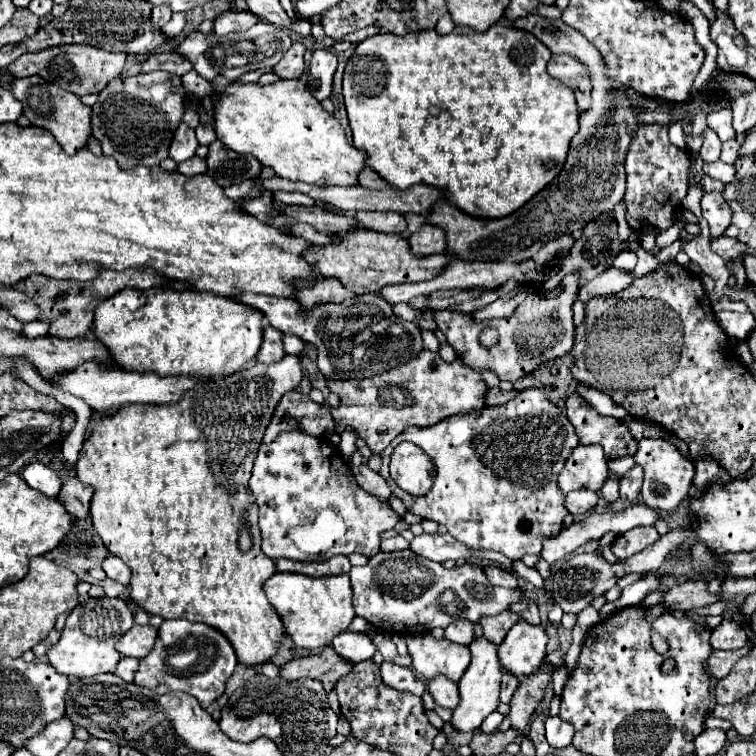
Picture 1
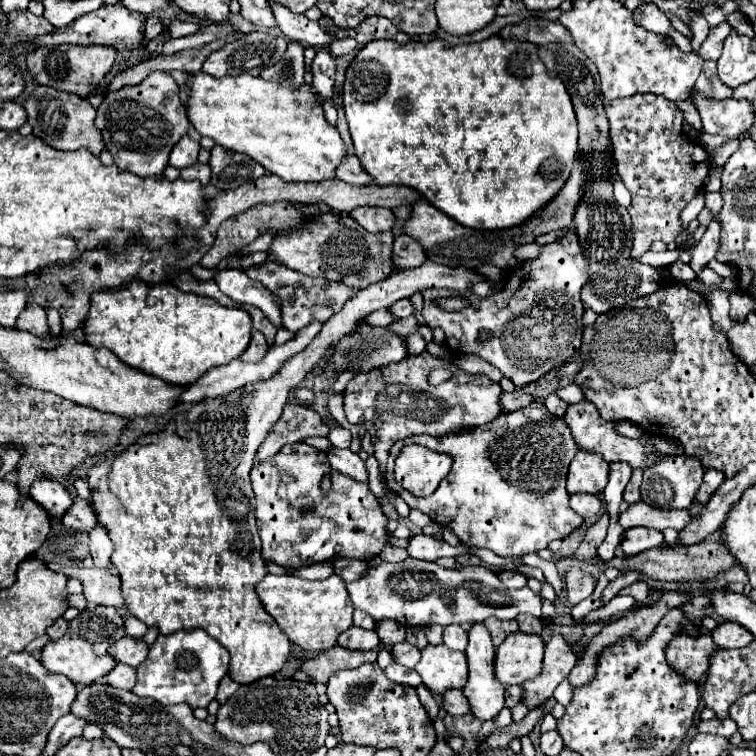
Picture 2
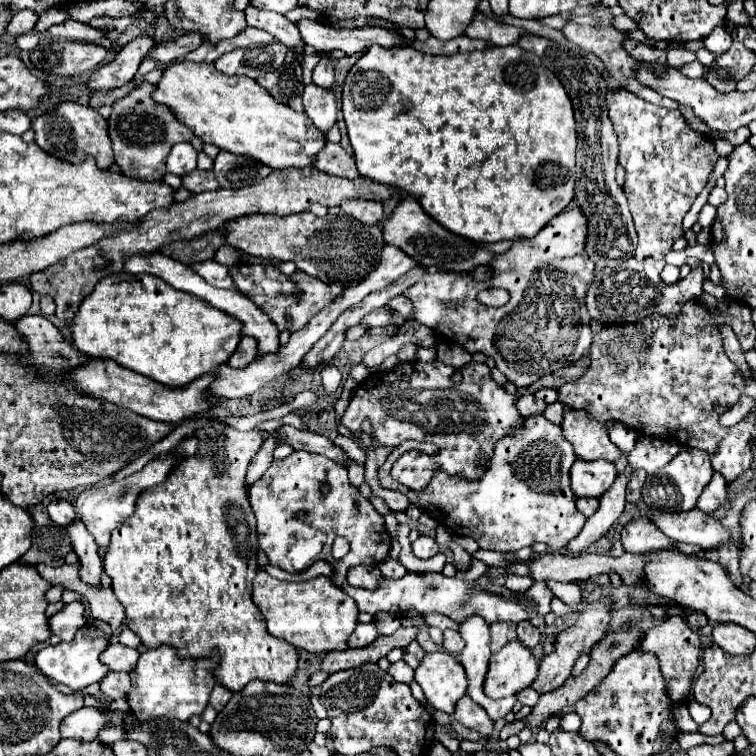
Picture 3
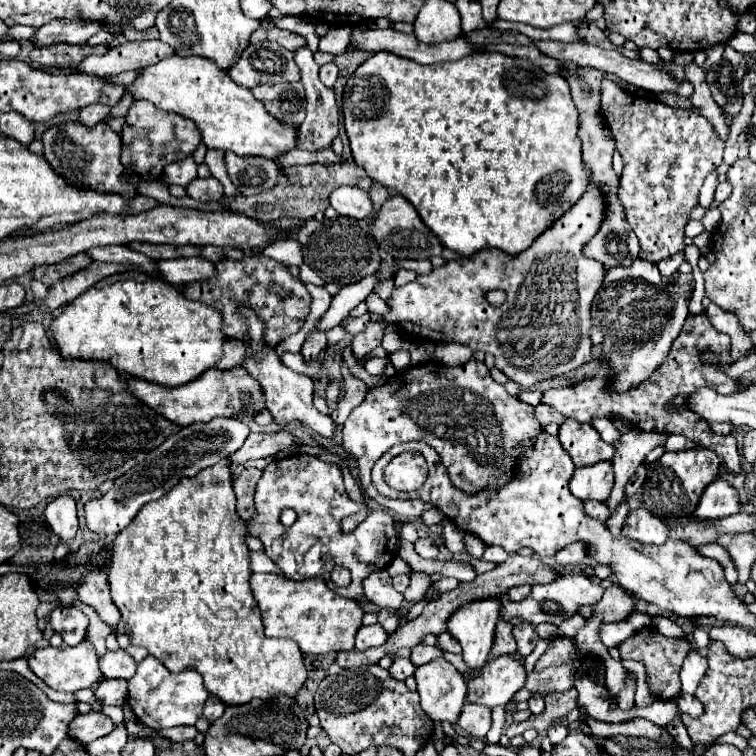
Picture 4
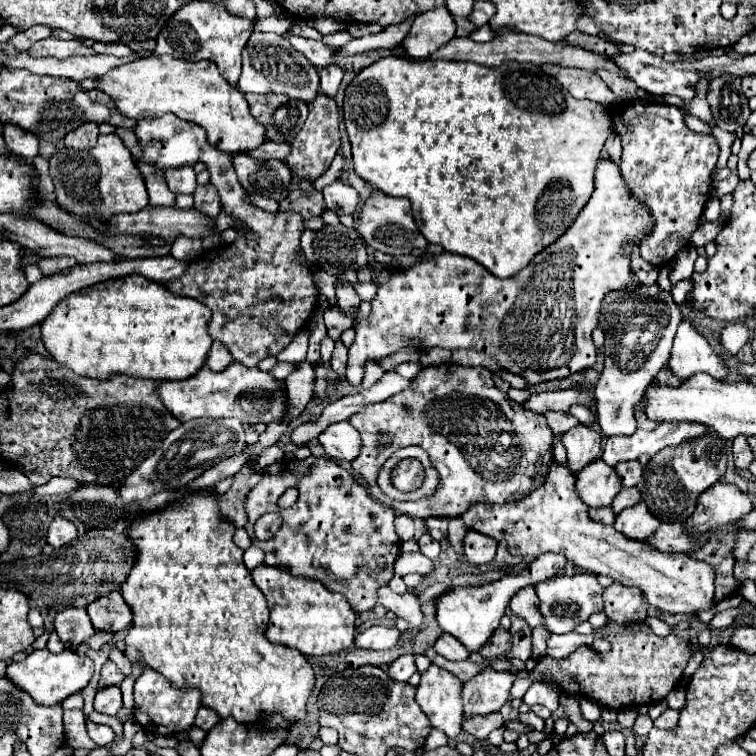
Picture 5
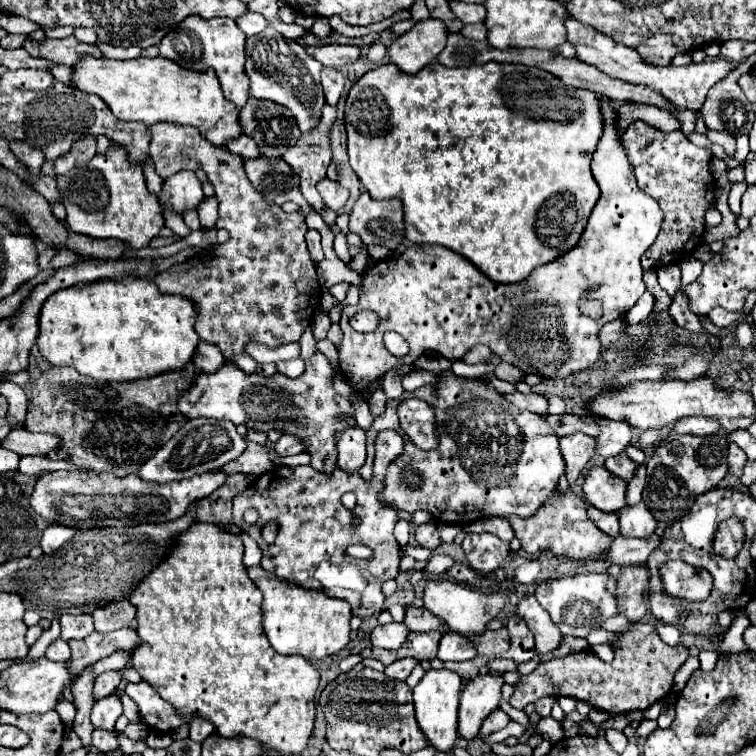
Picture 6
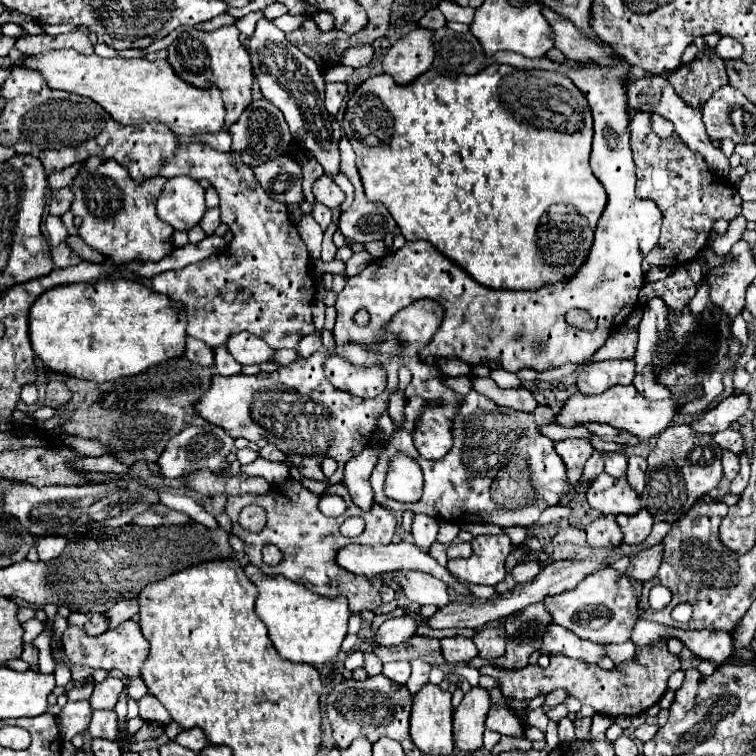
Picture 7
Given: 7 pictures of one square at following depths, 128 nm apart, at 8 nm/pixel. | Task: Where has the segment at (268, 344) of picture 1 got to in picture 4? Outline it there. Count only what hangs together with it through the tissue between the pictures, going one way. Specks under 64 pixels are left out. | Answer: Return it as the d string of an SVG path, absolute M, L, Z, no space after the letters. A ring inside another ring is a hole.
M236 340L236 342L230 342L230 344L224 346L222 358L218 360L216 368L228 370L228 368L234 368L236 364L242 364L242 362L244 362L244 344L240 344L240 342Z

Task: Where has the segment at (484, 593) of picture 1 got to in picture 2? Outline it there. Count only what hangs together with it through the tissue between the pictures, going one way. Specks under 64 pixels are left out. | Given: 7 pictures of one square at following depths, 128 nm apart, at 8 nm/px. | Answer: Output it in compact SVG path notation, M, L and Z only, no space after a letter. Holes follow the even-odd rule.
M404 560L400 564L382 562L370 568L360 580L348 582L346 590L354 608L368 612L376 622L390 618L404 626L428 626L428 624L476 624L486 618L512 620L518 614L542 616L542 596L534 594L528 586L520 590L504 588L496 572L486 566L466 566L460 570L442 568L436 562Z

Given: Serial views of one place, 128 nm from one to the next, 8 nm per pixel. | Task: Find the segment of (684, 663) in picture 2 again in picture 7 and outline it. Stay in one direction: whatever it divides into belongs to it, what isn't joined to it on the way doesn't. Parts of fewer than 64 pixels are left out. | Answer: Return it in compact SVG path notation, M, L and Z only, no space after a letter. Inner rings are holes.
M654 644L652 648L636 648L636 658L626 664L618 664L614 670L604 672L594 664L580 664L578 660L568 660L568 656L550 656L550 666L540 668L538 664L522 670L496 670L492 666L480 668L480 674L498 680L498 688L506 698L532 700L540 694L548 694L556 688L568 690L582 704L594 708L608 716L636 716L654 706L666 692L666 682L672 672L680 670L678 656L670 654L666 644Z

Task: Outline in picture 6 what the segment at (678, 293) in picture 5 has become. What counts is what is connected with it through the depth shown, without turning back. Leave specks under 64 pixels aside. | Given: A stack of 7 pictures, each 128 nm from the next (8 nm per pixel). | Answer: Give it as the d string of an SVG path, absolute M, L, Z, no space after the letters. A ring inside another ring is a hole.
M678 264L661 266L657 270L658 282L668 295L674 297L676 290L681 286L681 269Z

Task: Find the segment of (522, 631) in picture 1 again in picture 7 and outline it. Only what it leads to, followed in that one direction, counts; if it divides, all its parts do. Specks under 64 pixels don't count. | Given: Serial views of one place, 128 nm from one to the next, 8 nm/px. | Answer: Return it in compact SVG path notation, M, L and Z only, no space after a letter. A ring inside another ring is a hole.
M474 686L454 710L454 746L460 752L476 752L482 748L482 732L486 712L492 700L488 692L480 686Z

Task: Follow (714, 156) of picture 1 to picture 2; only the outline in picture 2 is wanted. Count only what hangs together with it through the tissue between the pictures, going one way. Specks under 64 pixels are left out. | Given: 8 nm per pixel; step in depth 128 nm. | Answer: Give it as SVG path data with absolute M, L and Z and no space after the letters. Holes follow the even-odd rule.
M682 100L682 102L674 102L680 110L682 110L682 114L684 114L684 118L686 118L686 122L690 122L696 130L700 130L702 132L702 122L700 122L700 114L696 112L696 108L694 108L694 104L692 102L688 102L688 100Z

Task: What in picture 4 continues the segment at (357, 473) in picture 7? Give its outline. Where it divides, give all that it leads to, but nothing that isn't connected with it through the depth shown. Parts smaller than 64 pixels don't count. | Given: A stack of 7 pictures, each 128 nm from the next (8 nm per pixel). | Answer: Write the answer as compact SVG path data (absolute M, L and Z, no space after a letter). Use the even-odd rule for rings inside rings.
M244 312L244 316L248 316L248 326L250 326L250 336L252 336L252 358L248 358L244 362L244 368L248 368L248 372L252 372L252 376L262 384L264 396L266 396L266 408L272 414L272 420L276 424L290 424L290 422L302 422L306 426L310 426L318 436L322 438L332 438L336 432L336 422L330 416L320 414L314 404L312 404L312 394L314 394L314 382L312 378L304 376L304 374L296 374L290 368L286 368L276 350L274 348L266 348L266 344L260 340L260 336L264 334L264 324L260 324L258 316L252 316L252 312Z

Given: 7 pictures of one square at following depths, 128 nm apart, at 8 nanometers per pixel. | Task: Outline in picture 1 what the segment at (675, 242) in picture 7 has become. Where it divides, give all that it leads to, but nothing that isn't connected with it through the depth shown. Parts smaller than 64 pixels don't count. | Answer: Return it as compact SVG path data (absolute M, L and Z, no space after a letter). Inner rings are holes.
M640 124L624 160L626 168L626 222L632 230L656 228L666 230L676 220L676 208L682 204L688 192L690 174L690 154L668 140L666 124Z

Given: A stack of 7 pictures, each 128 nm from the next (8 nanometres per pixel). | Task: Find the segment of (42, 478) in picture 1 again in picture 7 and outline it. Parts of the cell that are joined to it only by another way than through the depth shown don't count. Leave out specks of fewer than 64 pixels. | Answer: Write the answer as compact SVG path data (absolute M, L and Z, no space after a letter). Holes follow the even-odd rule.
M44 536L44 540L38 540L38 556L42 562L46 560L52 560L52 558L58 558L66 546L66 538L62 536Z

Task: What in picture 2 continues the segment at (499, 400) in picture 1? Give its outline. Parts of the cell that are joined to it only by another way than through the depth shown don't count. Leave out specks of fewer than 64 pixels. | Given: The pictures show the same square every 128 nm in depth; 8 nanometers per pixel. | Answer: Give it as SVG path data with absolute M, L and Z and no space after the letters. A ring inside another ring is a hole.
M514 390L514 392L504 392L504 394L500 396L500 402L502 402L504 410L512 412L512 410L518 410L518 408L528 406L530 402L534 402L534 398L532 398L530 394L524 394L524 392L520 392L520 390Z

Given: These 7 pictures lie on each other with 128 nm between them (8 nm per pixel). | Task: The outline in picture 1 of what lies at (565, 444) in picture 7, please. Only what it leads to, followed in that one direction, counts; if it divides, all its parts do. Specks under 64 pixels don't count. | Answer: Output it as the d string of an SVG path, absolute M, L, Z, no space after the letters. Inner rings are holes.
M574 392L566 398L564 408L580 438L580 444L600 444L608 460L636 454L638 442L632 438L624 422L598 414L584 398Z

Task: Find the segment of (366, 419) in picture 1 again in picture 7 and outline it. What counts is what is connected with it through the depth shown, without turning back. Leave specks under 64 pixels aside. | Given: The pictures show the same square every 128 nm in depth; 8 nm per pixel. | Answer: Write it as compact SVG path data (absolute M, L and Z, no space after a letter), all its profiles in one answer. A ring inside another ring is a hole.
M470 392L460 406L454 424L454 448L444 458L422 458L412 440L414 428L414 424L412 430L406 426L394 428L392 442L382 450L380 460L370 476L376 502L392 512L412 510L456 524L492 522L498 526L534 526L548 506L560 504L562 498L572 490L564 462L554 450L554 442L538 432L534 416L496 406L478 392ZM398 452L416 460L424 472L424 496L416 504L402 504L386 498L384 494L384 478L392 458Z

